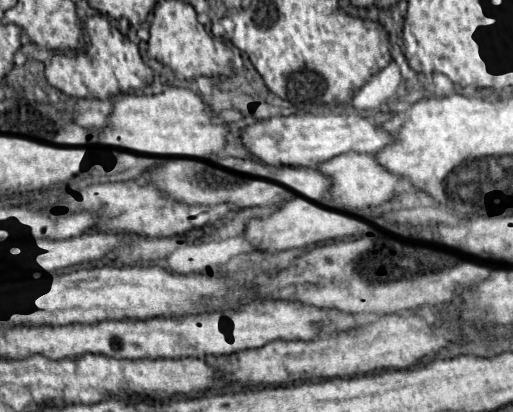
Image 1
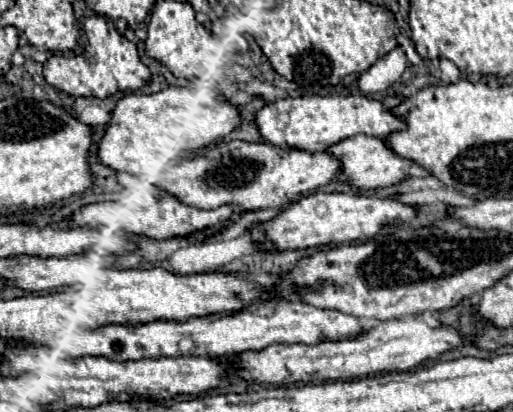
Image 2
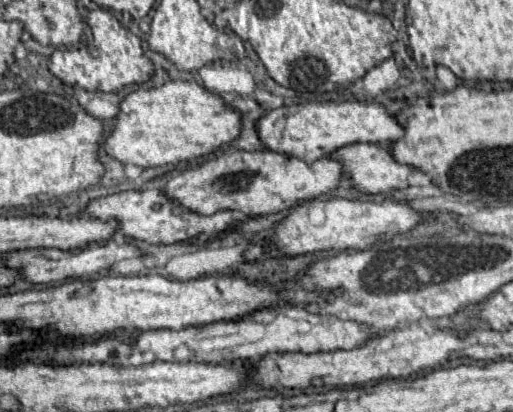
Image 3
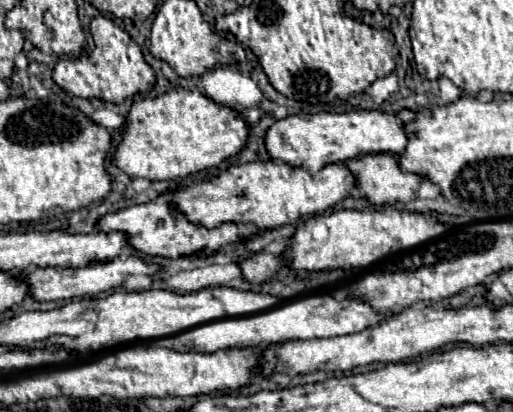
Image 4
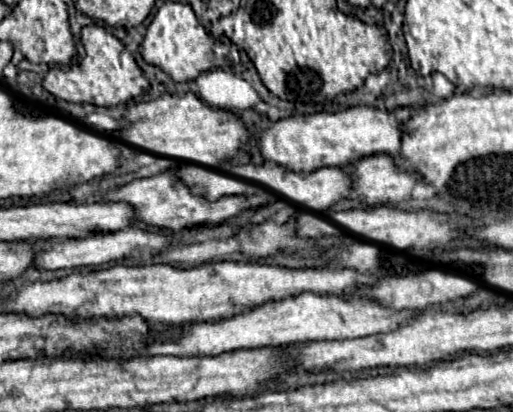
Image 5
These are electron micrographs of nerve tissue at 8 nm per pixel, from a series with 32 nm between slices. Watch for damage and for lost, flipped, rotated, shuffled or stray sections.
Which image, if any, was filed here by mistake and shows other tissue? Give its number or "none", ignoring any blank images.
none

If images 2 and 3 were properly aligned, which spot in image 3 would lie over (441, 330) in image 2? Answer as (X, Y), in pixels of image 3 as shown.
(437, 337)

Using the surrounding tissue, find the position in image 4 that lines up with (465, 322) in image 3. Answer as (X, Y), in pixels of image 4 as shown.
(461, 305)

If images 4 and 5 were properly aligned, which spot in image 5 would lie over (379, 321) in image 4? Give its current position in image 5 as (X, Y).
(389, 325)

